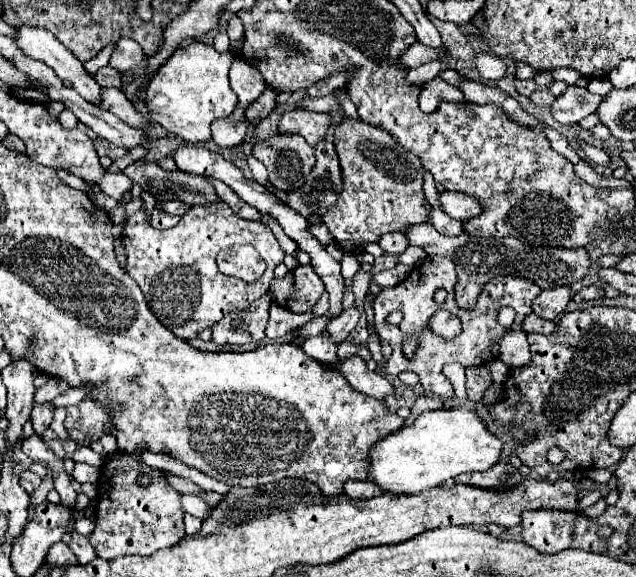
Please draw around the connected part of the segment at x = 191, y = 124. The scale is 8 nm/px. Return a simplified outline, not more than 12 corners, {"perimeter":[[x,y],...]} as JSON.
{"perimeter":[[177,49],[145,91],[153,121],[187,143],[229,117],[233,53]]}

